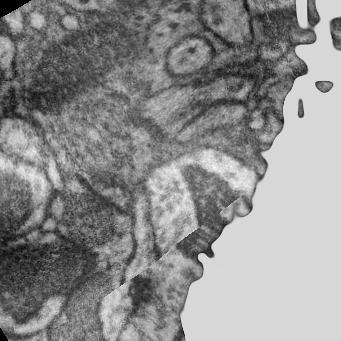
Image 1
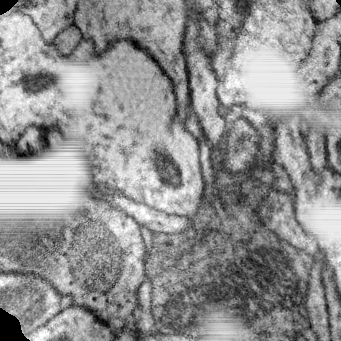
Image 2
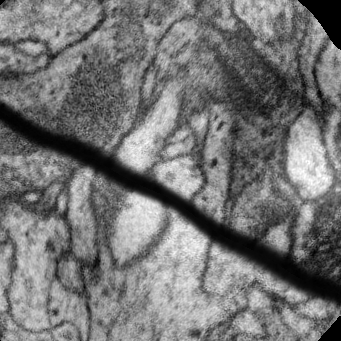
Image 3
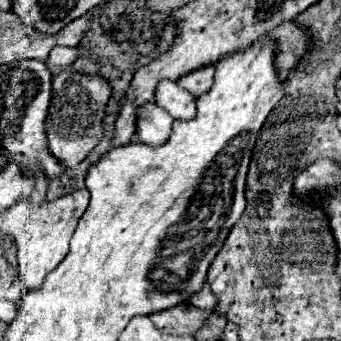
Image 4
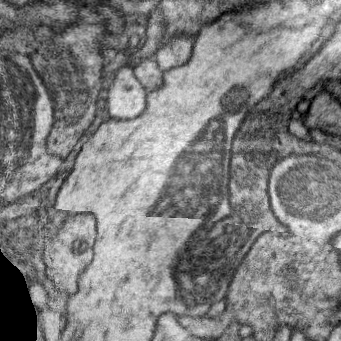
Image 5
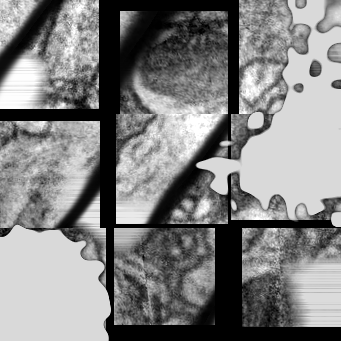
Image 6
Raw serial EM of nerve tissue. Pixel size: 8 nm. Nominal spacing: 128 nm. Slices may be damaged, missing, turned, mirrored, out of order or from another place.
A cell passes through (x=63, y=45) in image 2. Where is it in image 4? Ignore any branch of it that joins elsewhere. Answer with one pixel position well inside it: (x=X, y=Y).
(x=185, y=321)

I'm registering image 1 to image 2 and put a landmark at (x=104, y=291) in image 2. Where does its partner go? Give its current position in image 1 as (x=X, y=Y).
(x=53, y=189)

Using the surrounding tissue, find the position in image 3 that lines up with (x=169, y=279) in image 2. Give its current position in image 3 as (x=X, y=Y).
(x=167, y=83)

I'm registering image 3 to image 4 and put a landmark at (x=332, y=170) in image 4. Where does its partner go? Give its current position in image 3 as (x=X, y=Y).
(x=32, y=98)

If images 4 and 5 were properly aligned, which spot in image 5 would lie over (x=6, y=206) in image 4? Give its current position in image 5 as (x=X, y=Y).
(x=24, y=222)

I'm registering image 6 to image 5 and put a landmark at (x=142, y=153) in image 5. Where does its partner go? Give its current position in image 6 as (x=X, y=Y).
(x=57, y=177)

